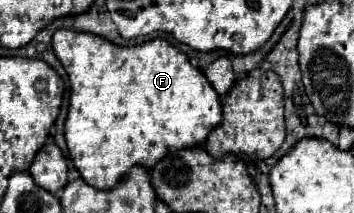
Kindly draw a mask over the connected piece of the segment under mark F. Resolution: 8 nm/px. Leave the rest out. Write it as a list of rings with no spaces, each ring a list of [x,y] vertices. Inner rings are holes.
[[[62,28],[62,30],[56,30],[56,34],[52,36],[52,48],[54,48],[54,54],[58,56],[58,60],[62,62],[62,66],[68,72],[68,78],[70,78],[70,106],[68,106],[68,118],[66,118],[66,124],[64,124],[64,136],[66,136],[68,152],[70,152],[70,158],[72,158],[76,170],[80,172],[80,176],[90,186],[96,186],[96,188],[112,188],[116,182],[120,182],[120,178],[134,164],[140,164],[144,168],[152,168],[160,158],[164,158],[164,154],[168,154],[172,150],[180,150],[180,148],[188,148],[188,146],[200,146],[204,142],[204,138],[208,136],[208,132],[214,126],[220,124],[222,106],[220,106],[218,92],[212,88],[212,84],[208,82],[206,76],[198,68],[194,68],[190,64],[190,60],[186,58],[184,52],[180,52],[178,48],[174,48],[172,44],[168,44],[162,38],[154,38],[154,40],[148,40],[144,44],[138,44],[138,46],[116,46],[116,44],[108,42],[106,38],[96,36],[96,34],[76,32],[76,30]]]

